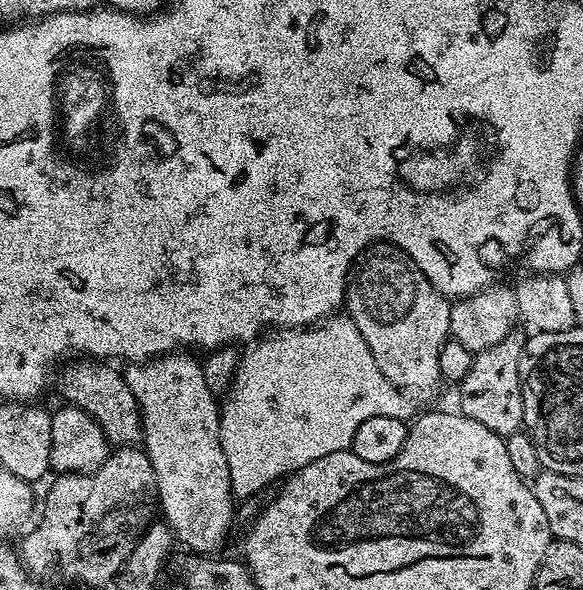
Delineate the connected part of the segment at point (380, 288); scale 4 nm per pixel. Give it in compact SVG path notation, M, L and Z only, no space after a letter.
M374 243L359 256L352 272L347 280L347 294L345 296L345 311L357 325L361 337L369 345L373 353L373 361L377 361L377 367L381 373L385 373L387 380L402 389L404 392L427 391L441 383L438 361L441 349L446 345L451 334L450 309L452 300L443 295L431 284L429 277L425 275L410 255L396 247L394 243Z

